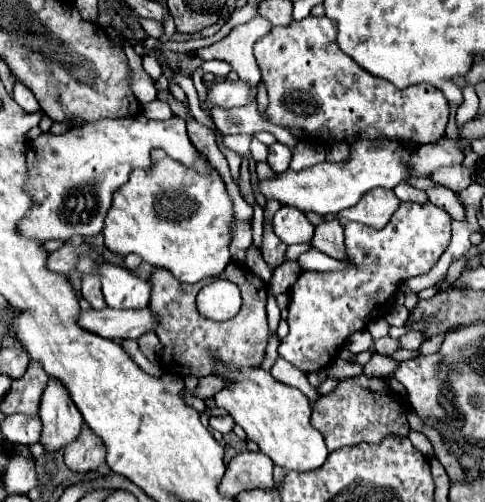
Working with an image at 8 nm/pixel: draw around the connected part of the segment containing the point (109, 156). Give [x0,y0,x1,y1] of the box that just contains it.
[20,115,212,241]

